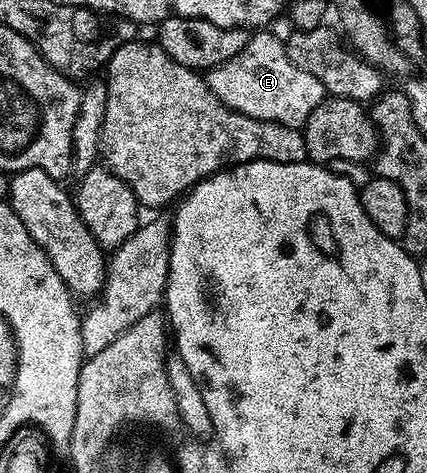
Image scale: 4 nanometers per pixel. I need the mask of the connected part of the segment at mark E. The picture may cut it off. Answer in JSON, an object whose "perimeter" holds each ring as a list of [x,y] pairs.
{"perimeter":[[[257,31],[250,36],[247,47],[239,51],[237,55],[231,55],[225,63],[219,63],[215,68],[208,70],[204,74],[205,82],[211,87],[214,95],[227,107],[239,111],[243,116],[260,121],[278,121],[292,129],[301,129],[305,121],[319,107],[319,103],[325,100],[327,94],[323,83],[315,79],[315,75],[310,75],[308,71],[303,71],[303,67],[295,67],[285,50],[285,41],[277,38],[269,31]]]}

